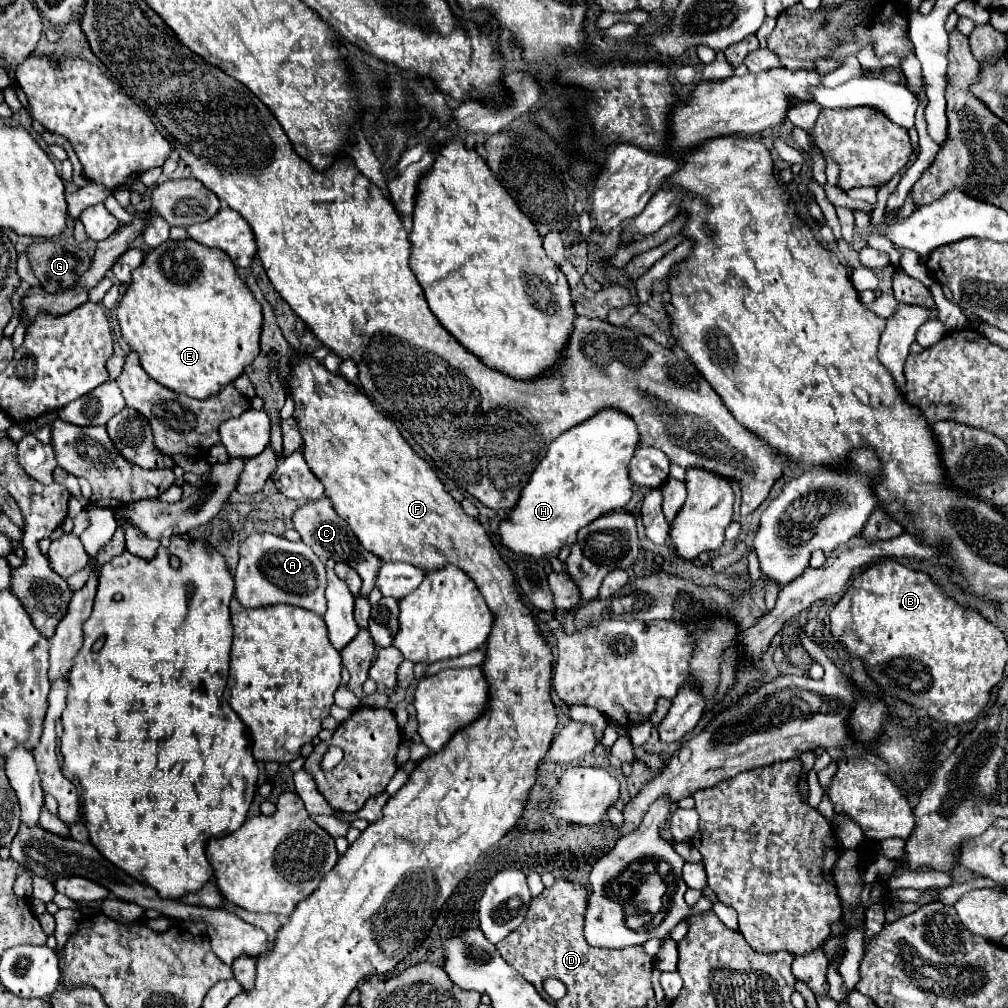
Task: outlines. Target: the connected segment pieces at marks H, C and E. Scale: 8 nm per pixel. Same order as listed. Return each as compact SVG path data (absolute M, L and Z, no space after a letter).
M605 408L597 412L591 420L581 422L577 428L563 432L547 450L545 460L539 462L531 474L527 486L523 488L517 506L509 510L509 518L499 524L499 540L505 548L513 548L515 554L525 554L529 558L549 556L577 540L577 532L591 524L595 518L621 510L631 498L631 480L627 474L627 464L635 454L639 442L639 432L627 414Z
M323 498L323 500L317 500L317 502L307 502L303 508L299 508L299 510L293 514L293 524L295 524L295 530L301 534L303 542L305 542L323 562L329 560L329 558L333 558L335 562L345 562L345 564L349 564L353 570L357 570L357 574L359 574L361 580L363 580L361 594L363 594L363 596L369 596L369 592L375 588L377 568L381 568L381 560L359 544L357 536L351 532L349 524L333 510L329 498Z
M167 240L145 256L141 268L133 270L131 284L119 300L117 320L123 340L139 354L143 370L155 382L191 398L205 398L241 376L243 368L255 360L263 316L261 304L223 250L201 246L195 240Z

